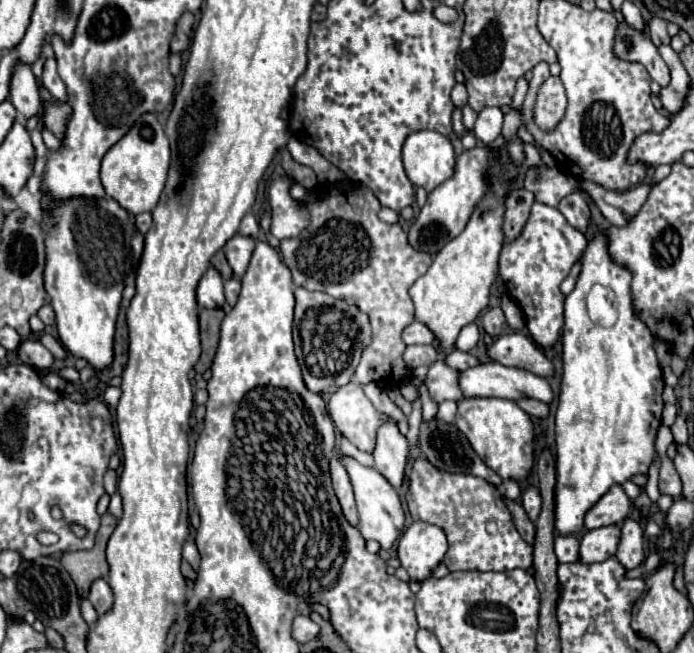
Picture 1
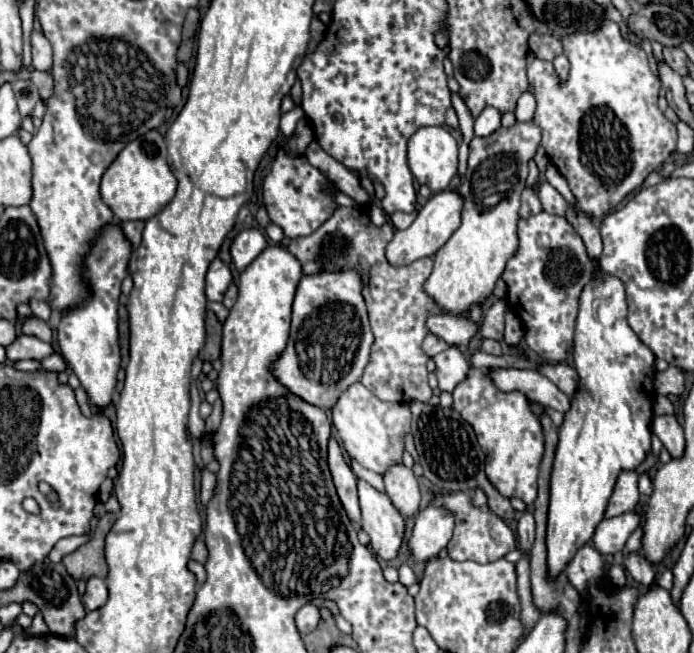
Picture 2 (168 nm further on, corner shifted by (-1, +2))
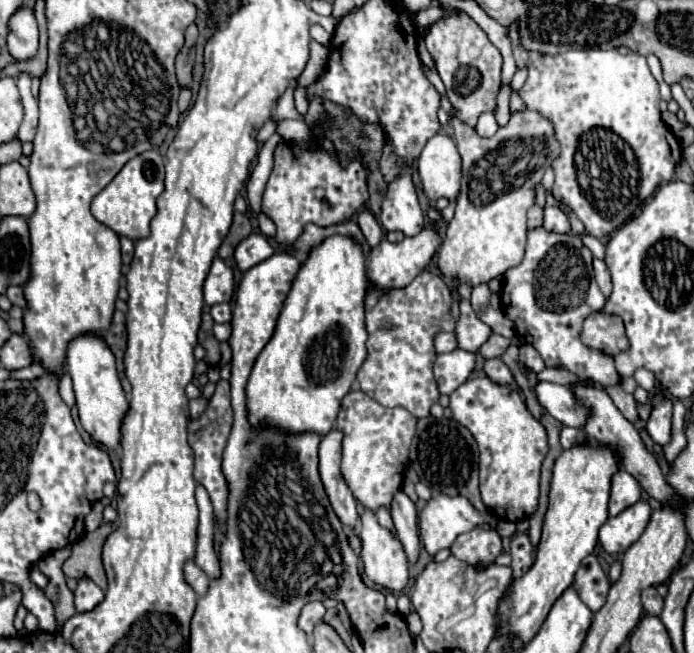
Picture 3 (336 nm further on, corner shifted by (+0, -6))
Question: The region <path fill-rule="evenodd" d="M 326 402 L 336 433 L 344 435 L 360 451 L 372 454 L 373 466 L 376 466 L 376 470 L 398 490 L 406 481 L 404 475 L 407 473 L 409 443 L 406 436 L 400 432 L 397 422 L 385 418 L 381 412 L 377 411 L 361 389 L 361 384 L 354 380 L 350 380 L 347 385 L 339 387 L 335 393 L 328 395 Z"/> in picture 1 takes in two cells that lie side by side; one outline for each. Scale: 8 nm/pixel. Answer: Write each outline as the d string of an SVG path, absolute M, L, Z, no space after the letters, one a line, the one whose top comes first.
M350 380L347 385L339 387L335 393L328 395L326 402L328 414L332 418L336 433L344 435L360 451L373 453L377 430L385 417L374 408L372 401L368 399L364 390L361 389L361 384Z
M385 418L379 424L376 433L375 448L372 454L373 466L382 473L398 490L406 481L405 473L409 443L406 436L400 432L397 422Z

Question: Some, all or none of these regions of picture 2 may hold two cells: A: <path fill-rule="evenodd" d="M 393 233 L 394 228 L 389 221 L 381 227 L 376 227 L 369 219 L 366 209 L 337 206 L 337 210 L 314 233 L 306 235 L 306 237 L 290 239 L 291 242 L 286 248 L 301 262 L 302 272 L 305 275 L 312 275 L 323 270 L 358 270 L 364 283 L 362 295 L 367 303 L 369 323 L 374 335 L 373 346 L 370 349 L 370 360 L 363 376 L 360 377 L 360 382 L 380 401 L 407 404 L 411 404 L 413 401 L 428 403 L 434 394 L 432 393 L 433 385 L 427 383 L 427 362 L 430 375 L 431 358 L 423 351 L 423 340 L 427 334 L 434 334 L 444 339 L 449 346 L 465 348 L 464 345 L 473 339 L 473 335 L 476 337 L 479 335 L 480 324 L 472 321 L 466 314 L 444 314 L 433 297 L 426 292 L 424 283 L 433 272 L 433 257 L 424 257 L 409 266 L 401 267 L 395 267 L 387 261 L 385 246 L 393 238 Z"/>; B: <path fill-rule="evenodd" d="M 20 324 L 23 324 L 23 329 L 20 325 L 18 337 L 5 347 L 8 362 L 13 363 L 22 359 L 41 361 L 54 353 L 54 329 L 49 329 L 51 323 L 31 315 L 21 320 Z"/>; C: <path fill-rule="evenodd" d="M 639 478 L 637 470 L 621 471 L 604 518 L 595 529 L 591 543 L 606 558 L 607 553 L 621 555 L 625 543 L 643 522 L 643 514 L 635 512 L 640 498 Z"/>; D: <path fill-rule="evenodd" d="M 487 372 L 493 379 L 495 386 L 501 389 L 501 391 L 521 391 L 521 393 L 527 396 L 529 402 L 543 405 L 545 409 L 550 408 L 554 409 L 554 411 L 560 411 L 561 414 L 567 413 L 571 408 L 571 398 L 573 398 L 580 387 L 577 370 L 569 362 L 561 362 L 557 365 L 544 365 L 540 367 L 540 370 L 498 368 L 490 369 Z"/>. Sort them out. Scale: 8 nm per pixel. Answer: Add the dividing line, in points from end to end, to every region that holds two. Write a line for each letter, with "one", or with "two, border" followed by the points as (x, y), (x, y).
A: two, border (443, 314), (432, 315), (425, 322), (430, 333)
B: two, border (19, 332), (36, 336), (53, 343)
C: two, border (634, 511), (628, 510), (621, 514), (604, 518)
D: two, border (540, 370), (541, 373), (552, 380), (570, 398)

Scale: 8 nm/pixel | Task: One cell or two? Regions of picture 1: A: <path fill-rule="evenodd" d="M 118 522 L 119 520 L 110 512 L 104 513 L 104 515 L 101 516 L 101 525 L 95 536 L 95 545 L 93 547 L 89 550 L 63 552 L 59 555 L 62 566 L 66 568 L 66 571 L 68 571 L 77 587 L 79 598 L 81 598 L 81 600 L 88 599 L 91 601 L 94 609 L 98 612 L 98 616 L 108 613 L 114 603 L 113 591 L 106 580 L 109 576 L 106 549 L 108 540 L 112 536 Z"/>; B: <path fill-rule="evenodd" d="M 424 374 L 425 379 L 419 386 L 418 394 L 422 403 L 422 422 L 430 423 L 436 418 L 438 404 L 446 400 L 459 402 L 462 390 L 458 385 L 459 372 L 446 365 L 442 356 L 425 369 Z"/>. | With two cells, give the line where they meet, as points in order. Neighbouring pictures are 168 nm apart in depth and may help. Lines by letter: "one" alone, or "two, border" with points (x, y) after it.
A: two, border (105, 579), (103, 577), (97, 578), (91, 584), (87, 598)
B: two, border (423, 380), (429, 396), (437, 404)

